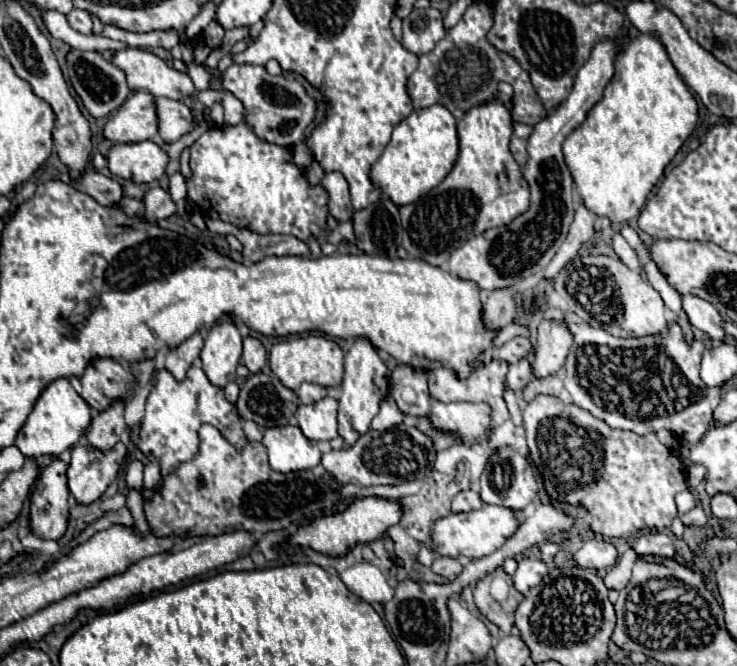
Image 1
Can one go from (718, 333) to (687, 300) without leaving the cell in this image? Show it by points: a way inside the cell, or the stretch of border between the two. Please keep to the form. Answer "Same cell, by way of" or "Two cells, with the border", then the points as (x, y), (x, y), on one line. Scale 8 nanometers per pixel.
Same cell, by way of (700, 319)

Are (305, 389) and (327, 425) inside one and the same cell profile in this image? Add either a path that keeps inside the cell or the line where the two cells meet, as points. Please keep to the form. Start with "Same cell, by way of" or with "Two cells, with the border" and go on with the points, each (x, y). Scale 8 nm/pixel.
Two cells, with the border (301, 404), (313, 405), (314, 403), (317, 403), (318, 401), (324, 399), (324, 397), (329, 396)

